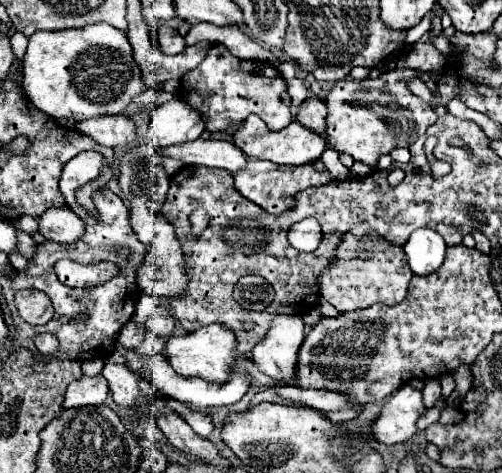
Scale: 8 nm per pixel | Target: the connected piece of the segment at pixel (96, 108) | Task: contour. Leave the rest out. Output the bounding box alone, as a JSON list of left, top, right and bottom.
[22,22,148,122]

